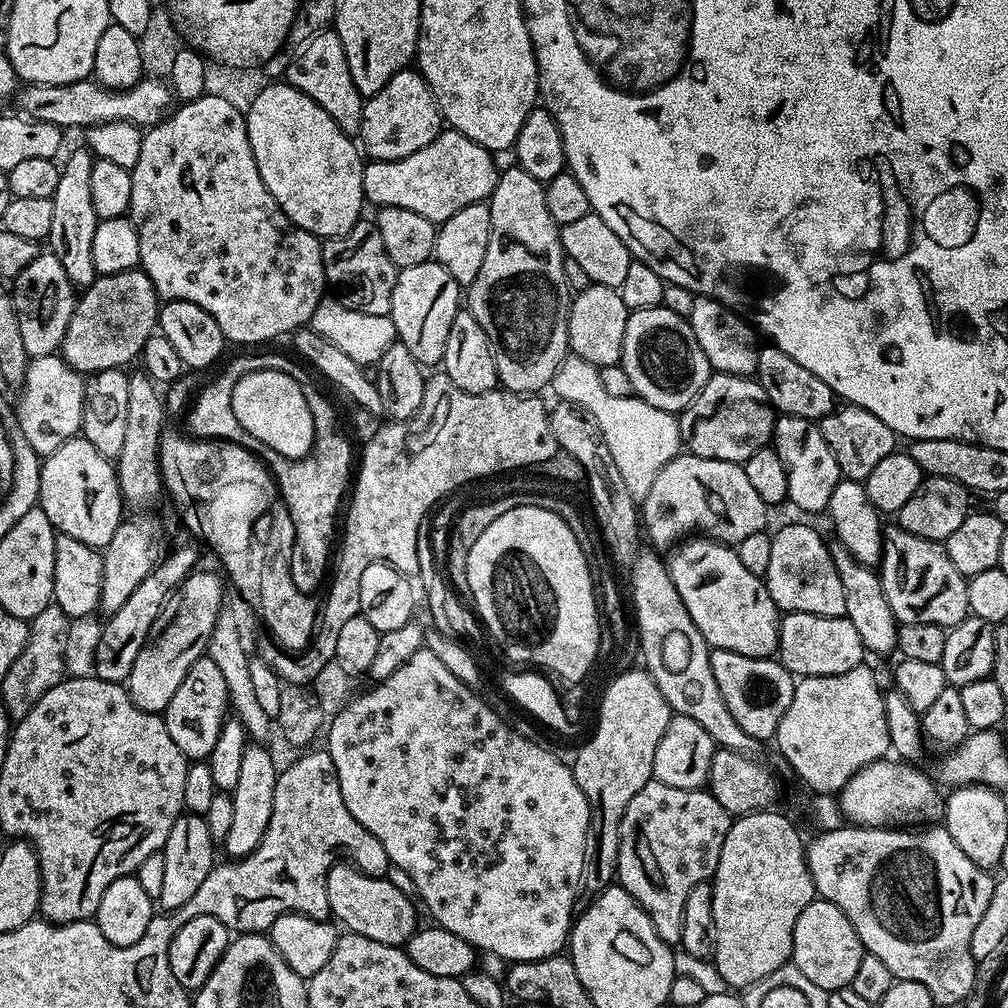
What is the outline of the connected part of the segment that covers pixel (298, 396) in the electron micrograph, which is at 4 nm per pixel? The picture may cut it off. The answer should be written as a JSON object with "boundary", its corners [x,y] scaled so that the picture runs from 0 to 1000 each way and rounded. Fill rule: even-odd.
{"boundary":[[[258,365],[255,369],[246,369],[242,374],[235,376],[230,382],[230,406],[240,419],[240,423],[256,438],[264,438],[276,450],[280,450],[289,456],[298,456],[306,451],[312,438],[312,415],[308,415],[308,403],[304,403],[304,391],[300,391],[298,386],[299,378],[293,377],[286,369],[277,369],[274,365]]]}

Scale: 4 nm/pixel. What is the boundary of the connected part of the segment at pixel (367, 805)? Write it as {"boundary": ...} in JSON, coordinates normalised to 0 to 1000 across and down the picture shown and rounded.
{"boundary":[[[418,645],[403,657],[403,661],[395,661],[395,665],[391,665],[391,669],[387,669],[387,673],[370,678],[368,681],[370,683],[367,684],[366,687],[361,687],[358,690],[353,691],[350,689],[348,693],[342,697],[338,705],[328,711],[327,717],[323,722],[323,730],[325,726],[323,745],[325,745],[327,752],[331,756],[331,764],[335,768],[335,780],[339,784],[339,796],[343,796],[343,804],[347,804],[347,808],[351,808],[351,812],[355,812],[355,815],[359,815],[359,819],[363,819],[363,823],[367,823],[367,827],[371,827],[371,831],[375,831],[375,835],[379,835],[386,854],[393,857],[399,863],[403,863],[403,867],[407,867],[407,875],[411,875],[411,879],[413,880],[412,888],[415,890],[415,893],[417,889],[418,894],[416,893],[416,896],[418,898],[421,896],[422,899],[425,900],[426,907],[433,912],[430,914],[432,914],[436,920],[446,923],[446,927],[454,927],[454,931],[462,931],[462,935],[466,935],[468,939],[476,944],[494,946],[499,952],[505,954],[537,952],[543,948],[551,948],[559,945],[562,938],[564,936],[565,926],[569,916],[569,906],[572,904],[571,885],[573,889],[577,881],[581,827],[585,819],[585,800],[583,799],[583,793],[581,792],[581,788],[577,788],[577,784],[569,772],[566,761],[564,761],[563,757],[559,758],[546,743],[539,742],[536,738],[531,738],[526,731],[519,730],[516,726],[511,726],[478,691],[471,690],[471,688],[468,688],[471,686],[469,686],[465,680],[454,677],[454,673],[450,673],[450,669],[446,669],[446,665],[442,665],[442,661],[438,661],[438,657],[435,657],[435,653],[430,647]]]}

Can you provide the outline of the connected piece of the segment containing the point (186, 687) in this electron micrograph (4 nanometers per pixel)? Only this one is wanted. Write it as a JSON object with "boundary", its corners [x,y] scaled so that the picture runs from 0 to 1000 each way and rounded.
{"boundary":[[[203,649],[198,652],[196,657],[192,657],[192,661],[188,661],[185,673],[181,673],[181,681],[177,681],[173,692],[169,692],[169,696],[164,700],[161,709],[165,716],[165,724],[169,724],[169,732],[173,732],[173,740],[177,740],[177,744],[181,744],[181,748],[188,755],[198,756],[212,744],[212,736],[216,736],[216,728],[220,724],[227,706],[224,674],[220,673],[215,658],[210,657],[206,650]]]}

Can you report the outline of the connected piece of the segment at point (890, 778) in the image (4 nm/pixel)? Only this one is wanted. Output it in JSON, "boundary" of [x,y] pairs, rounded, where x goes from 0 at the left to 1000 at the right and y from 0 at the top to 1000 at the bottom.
{"boundary":[[[878,752],[856,761],[831,788],[836,811],[850,820],[892,820],[927,817],[936,813],[938,795],[926,776],[899,756]]]}

